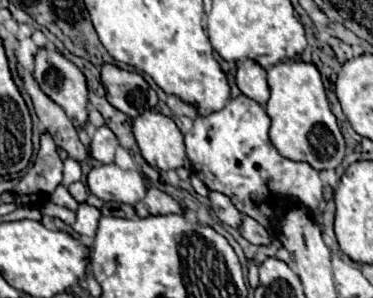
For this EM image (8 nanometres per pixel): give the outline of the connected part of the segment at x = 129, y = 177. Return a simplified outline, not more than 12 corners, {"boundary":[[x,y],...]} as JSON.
{"boundary":[[101,164],[87,176],[103,202],[135,206],[147,182],[137,170]]}

